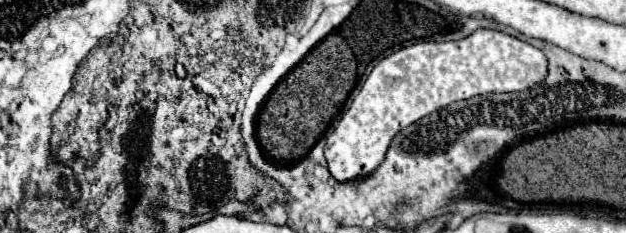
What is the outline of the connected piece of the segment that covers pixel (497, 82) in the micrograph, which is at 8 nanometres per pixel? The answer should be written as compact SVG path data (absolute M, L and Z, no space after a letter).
M477 30L471 36L457 40L457 42L419 42L407 48L397 50L395 54L383 58L369 78L365 80L361 92L353 98L351 108L343 114L343 118L337 122L337 126L327 134L325 144L325 158L331 176L345 184L359 178L367 178L373 174L373 170L383 162L391 140L411 126L413 122L421 120L423 116L449 106L457 100L469 100L473 96L481 96L487 92L521 92L545 78L547 74L547 58L545 54L509 34L497 32L497 30Z

